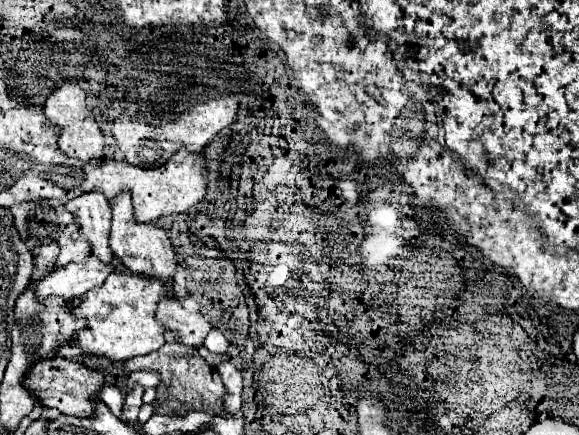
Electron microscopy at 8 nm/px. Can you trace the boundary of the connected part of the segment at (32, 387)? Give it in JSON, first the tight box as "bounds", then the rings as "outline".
{"bounds":[24,357,106,417],"outline":[[[62,357],[44,359],[44,361],[36,363],[24,379],[24,387],[30,393],[34,393],[36,397],[40,397],[38,401],[44,407],[58,409],[60,413],[74,415],[74,417],[92,417],[92,413],[94,413],[92,401],[98,399],[98,393],[102,391],[104,385],[106,385],[106,381],[100,371],[88,369],[82,363],[72,363]]]}

